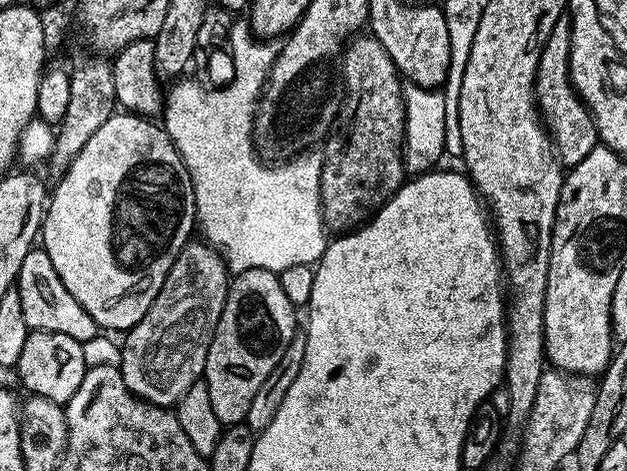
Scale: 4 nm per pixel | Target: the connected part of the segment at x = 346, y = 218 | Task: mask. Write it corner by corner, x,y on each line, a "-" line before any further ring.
357,34
344,45
338,61
338,80
342,85
338,120
341,125
344,123
344,129
341,130
340,136
333,135
323,145
325,148
324,152
322,151
320,166
320,213
324,216
325,229
336,234
347,234
371,220
376,211
405,183
406,161
402,151
404,88
402,77
396,71
390,54
386,54
382,42
378,42
370,34

